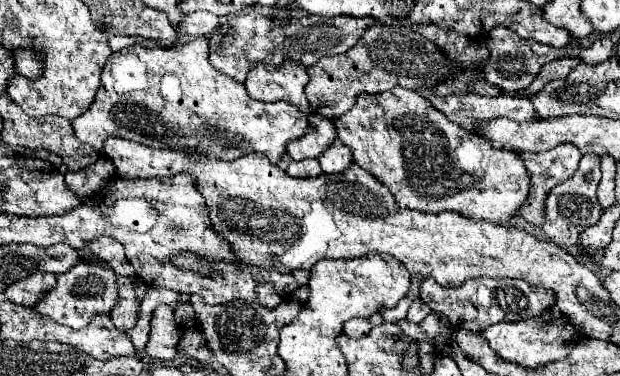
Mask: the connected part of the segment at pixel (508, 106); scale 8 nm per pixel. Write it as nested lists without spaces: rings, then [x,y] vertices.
[[[419,90],[419,94],[429,98],[429,102],[437,110],[441,110],[451,122],[475,134],[475,124],[487,122],[491,118],[511,118],[517,122],[539,120],[539,114],[535,114],[529,98],[513,98],[505,94],[493,98],[483,98],[477,94],[437,98],[431,90]]]

